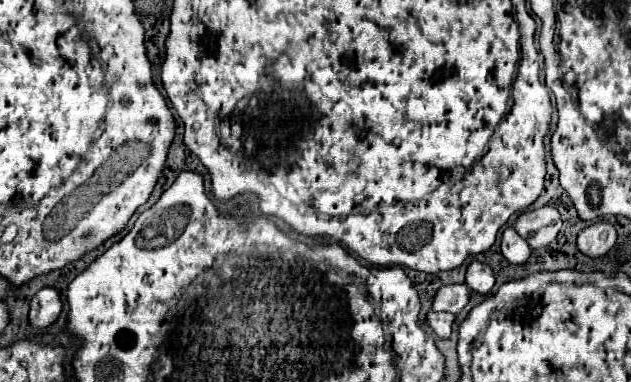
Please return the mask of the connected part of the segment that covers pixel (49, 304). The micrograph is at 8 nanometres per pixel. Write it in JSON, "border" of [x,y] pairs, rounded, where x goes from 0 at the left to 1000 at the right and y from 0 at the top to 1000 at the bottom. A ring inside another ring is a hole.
{"border":[[[73,749],[48,791],[48,843],[60,859],[79,853],[98,817],[98,785],[89,754]]]}

